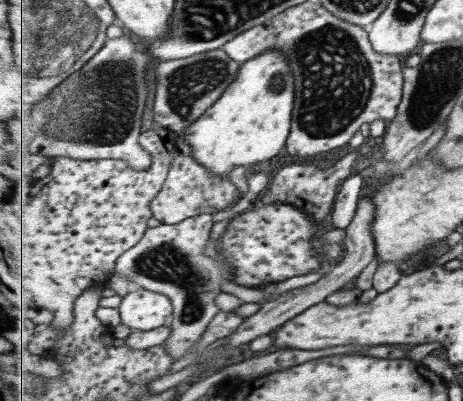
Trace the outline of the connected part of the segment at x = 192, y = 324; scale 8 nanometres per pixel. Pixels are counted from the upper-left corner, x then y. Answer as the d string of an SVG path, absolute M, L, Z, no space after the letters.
M201 214L175 225L161 224L147 229L139 244L127 250L116 265L119 273L133 279L142 288L166 294L171 299L174 317L170 323L171 336L166 342L167 352L175 360L185 358L189 350L197 346L197 342L207 333L215 315L221 311L215 304L215 298L221 292L220 286L233 278L231 270L222 263L218 245L214 256L203 254L203 248L211 238L213 223L211 214Z

